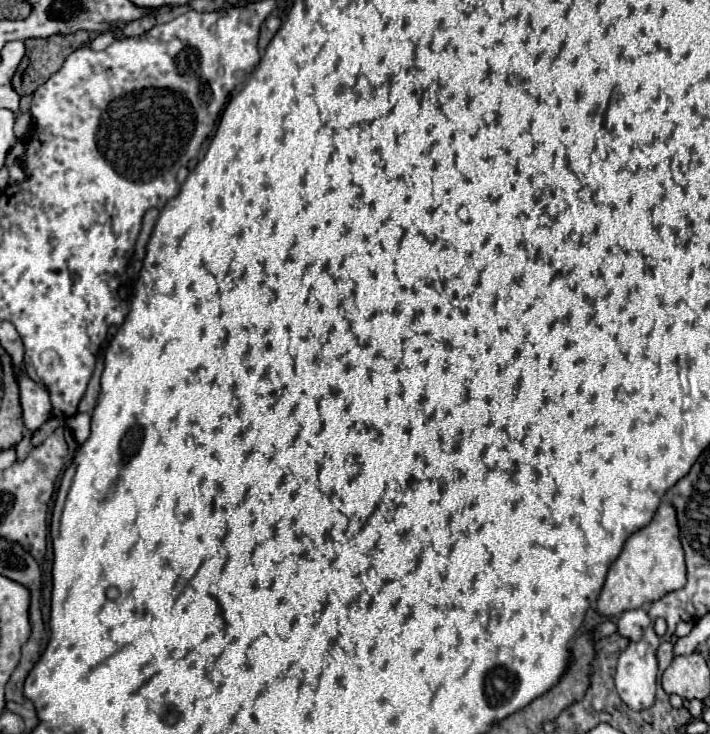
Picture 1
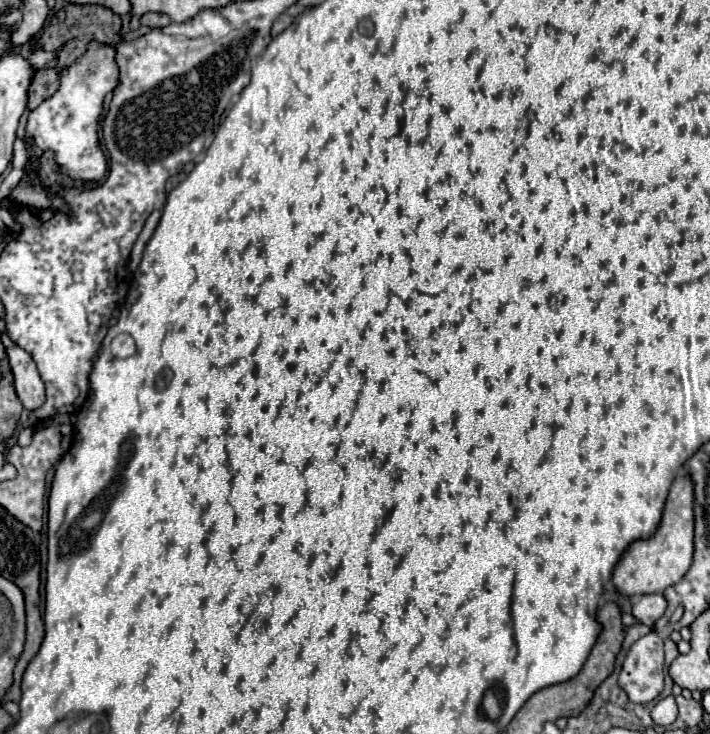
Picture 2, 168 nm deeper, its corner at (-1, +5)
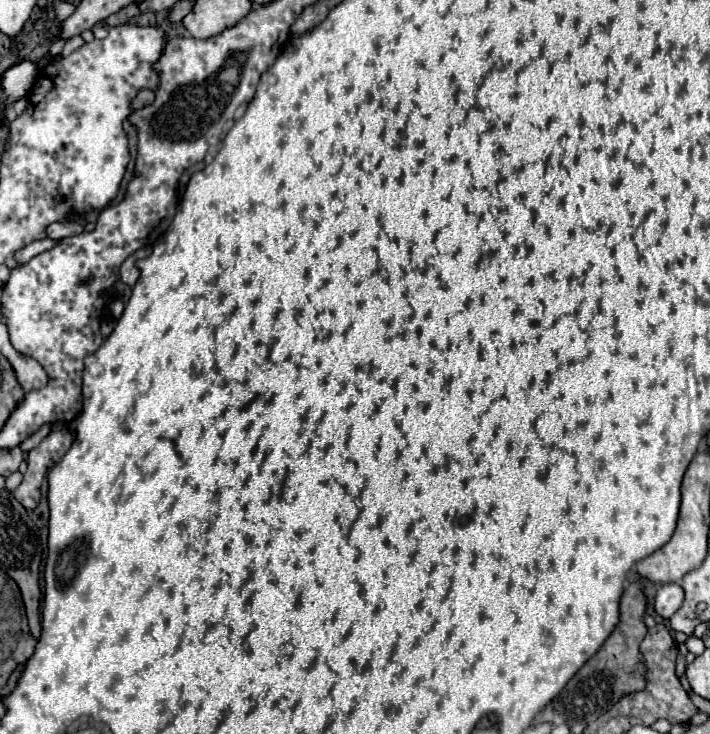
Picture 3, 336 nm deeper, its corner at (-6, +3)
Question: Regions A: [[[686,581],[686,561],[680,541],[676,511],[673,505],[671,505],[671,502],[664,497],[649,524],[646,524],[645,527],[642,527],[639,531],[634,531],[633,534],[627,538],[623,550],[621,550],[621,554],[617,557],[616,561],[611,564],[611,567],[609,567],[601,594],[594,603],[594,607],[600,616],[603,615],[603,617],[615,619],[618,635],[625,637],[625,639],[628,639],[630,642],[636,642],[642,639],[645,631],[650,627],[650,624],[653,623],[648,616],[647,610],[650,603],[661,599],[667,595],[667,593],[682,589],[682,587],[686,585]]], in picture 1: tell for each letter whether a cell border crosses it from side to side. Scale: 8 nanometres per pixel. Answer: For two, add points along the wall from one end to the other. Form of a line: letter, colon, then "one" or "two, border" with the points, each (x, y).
A: two, border (646, 608), (640, 607), (625, 610), (615, 619)

